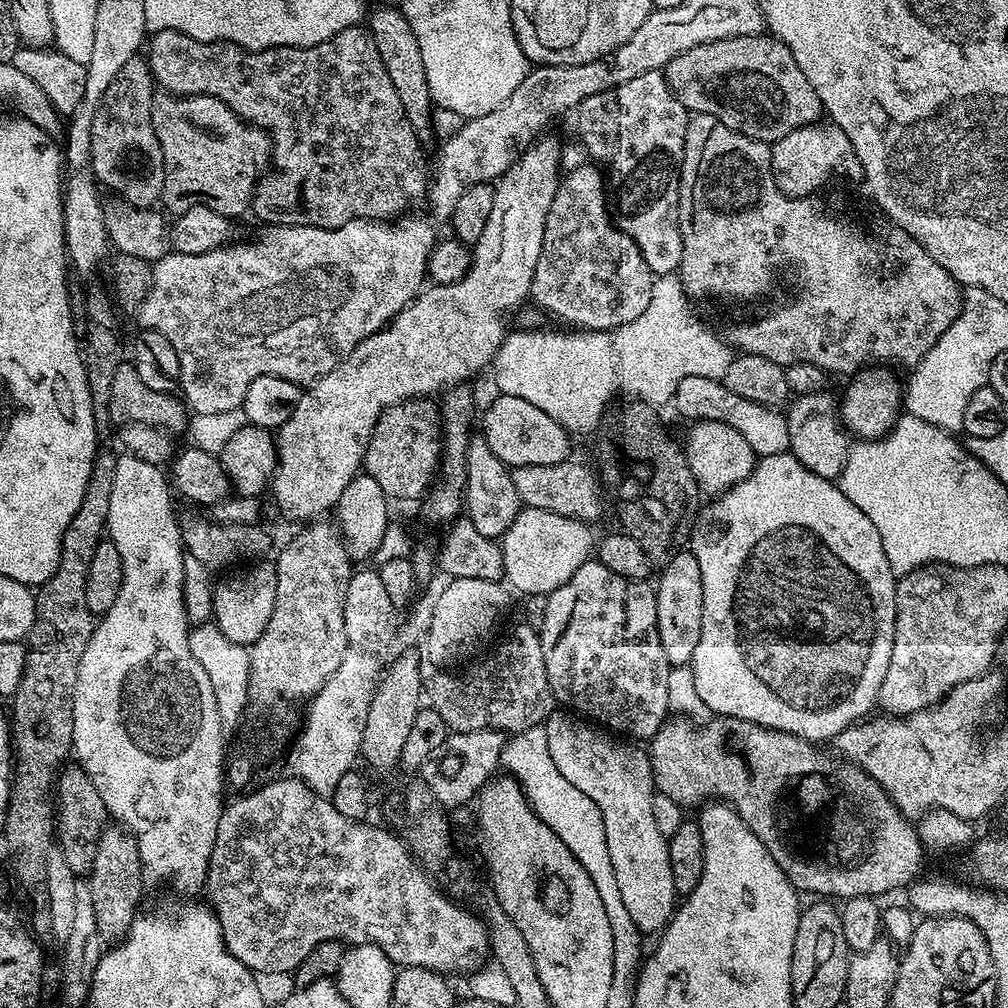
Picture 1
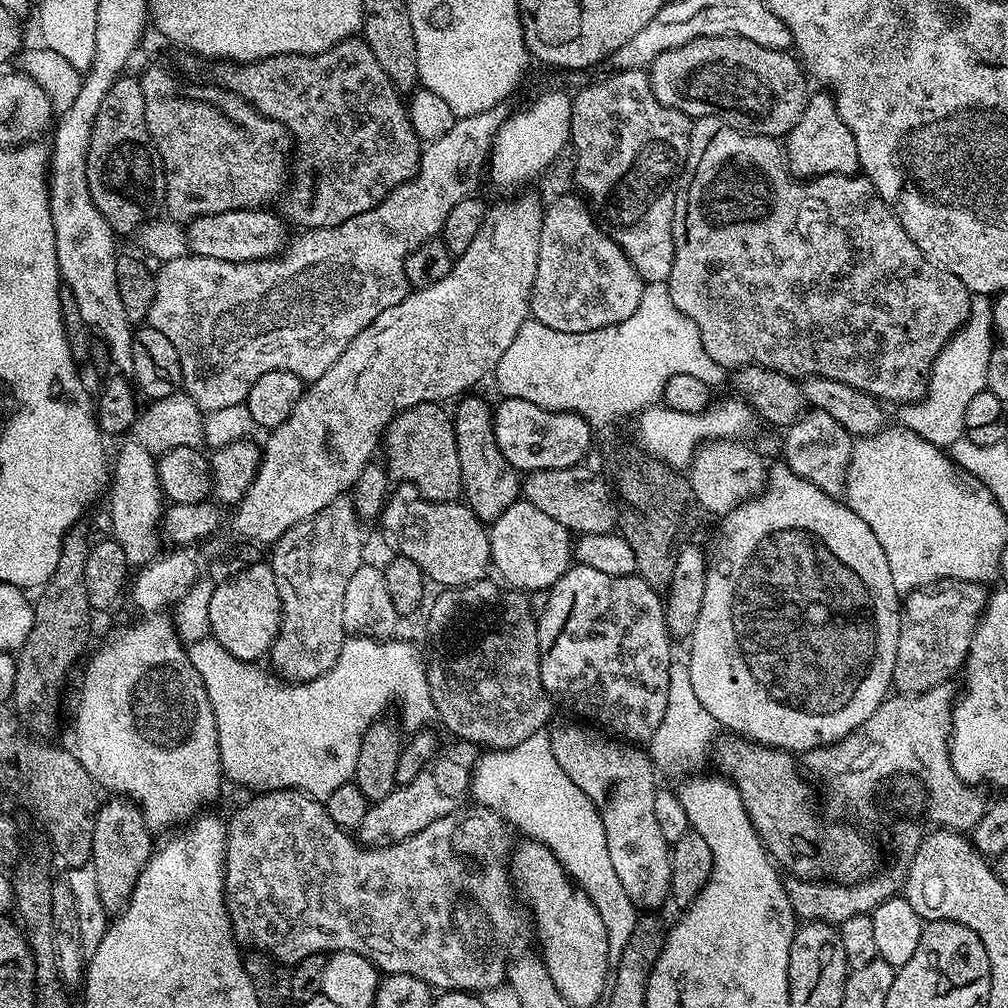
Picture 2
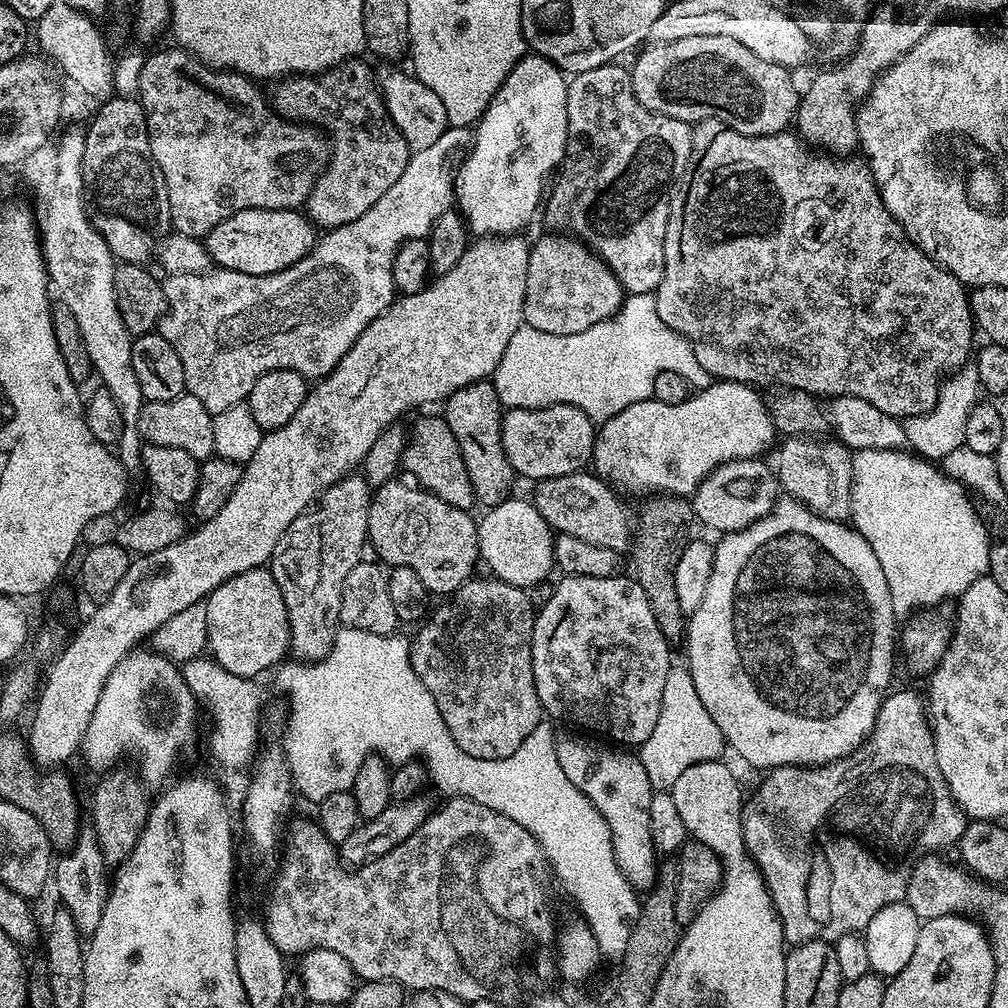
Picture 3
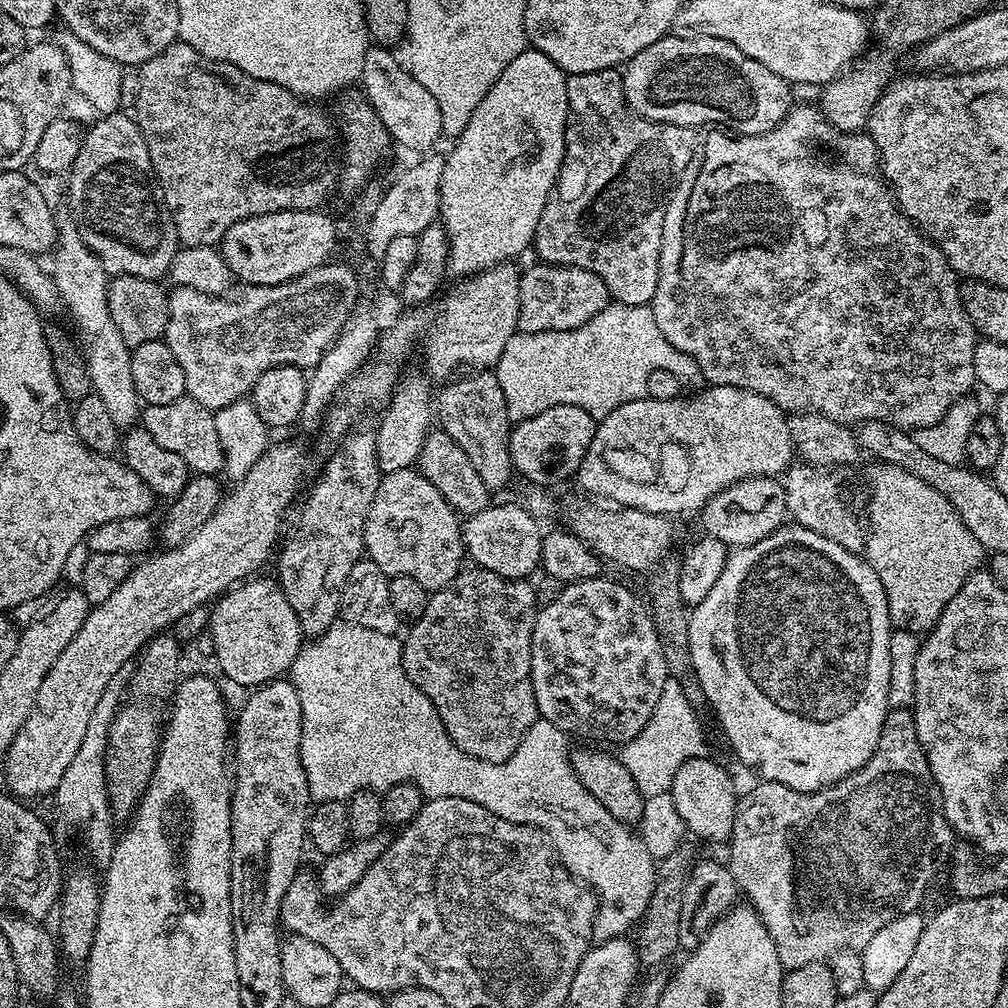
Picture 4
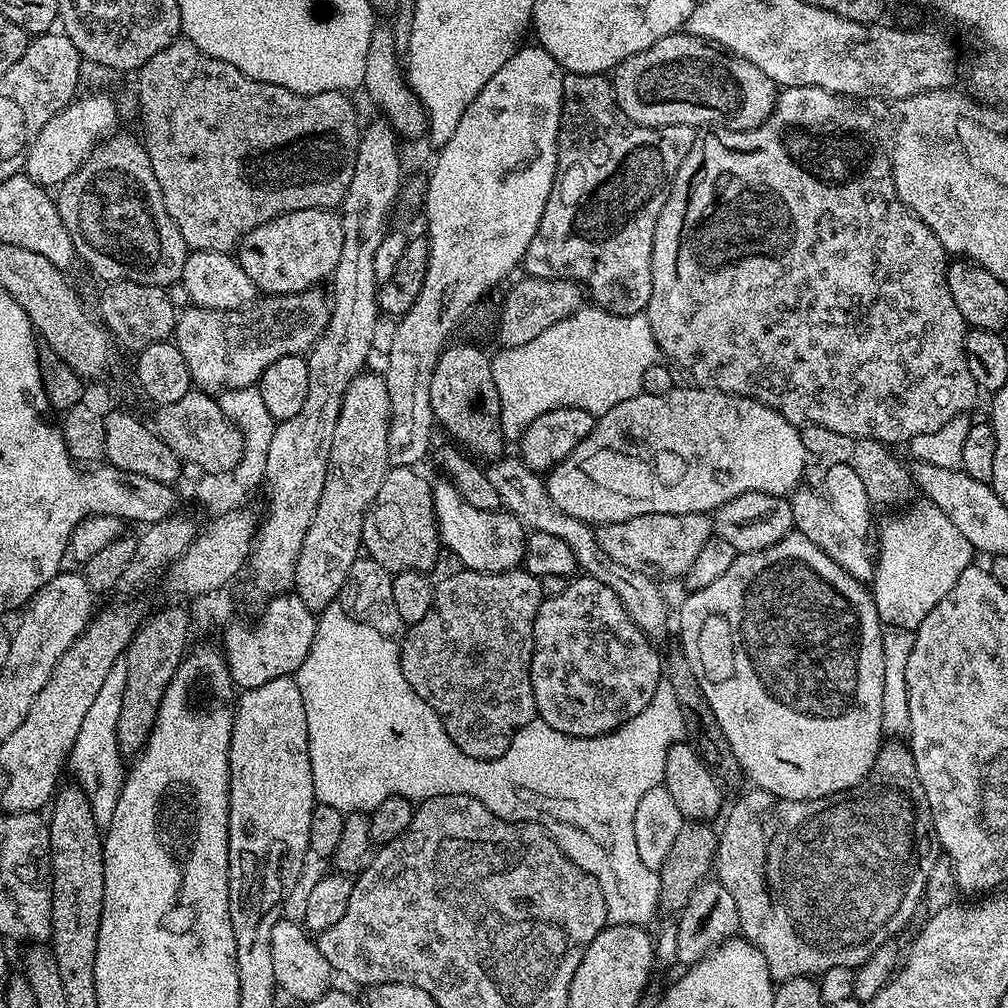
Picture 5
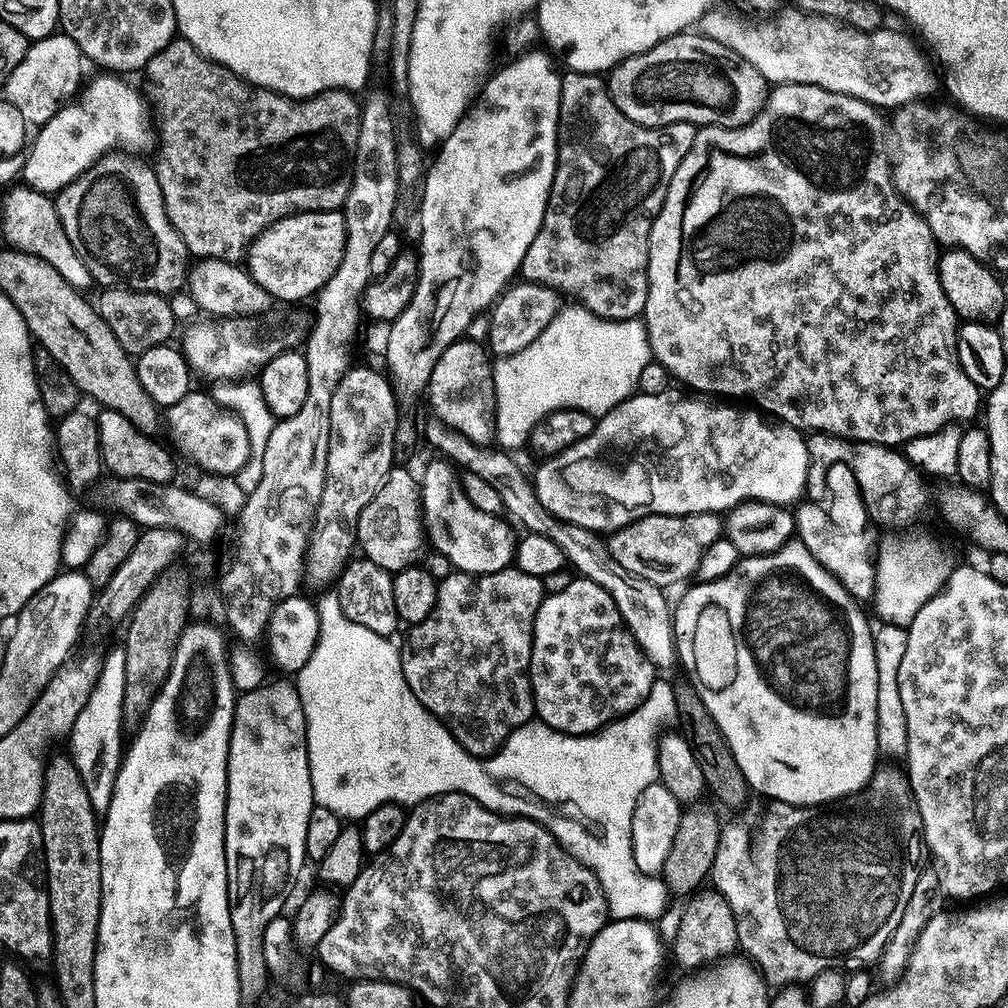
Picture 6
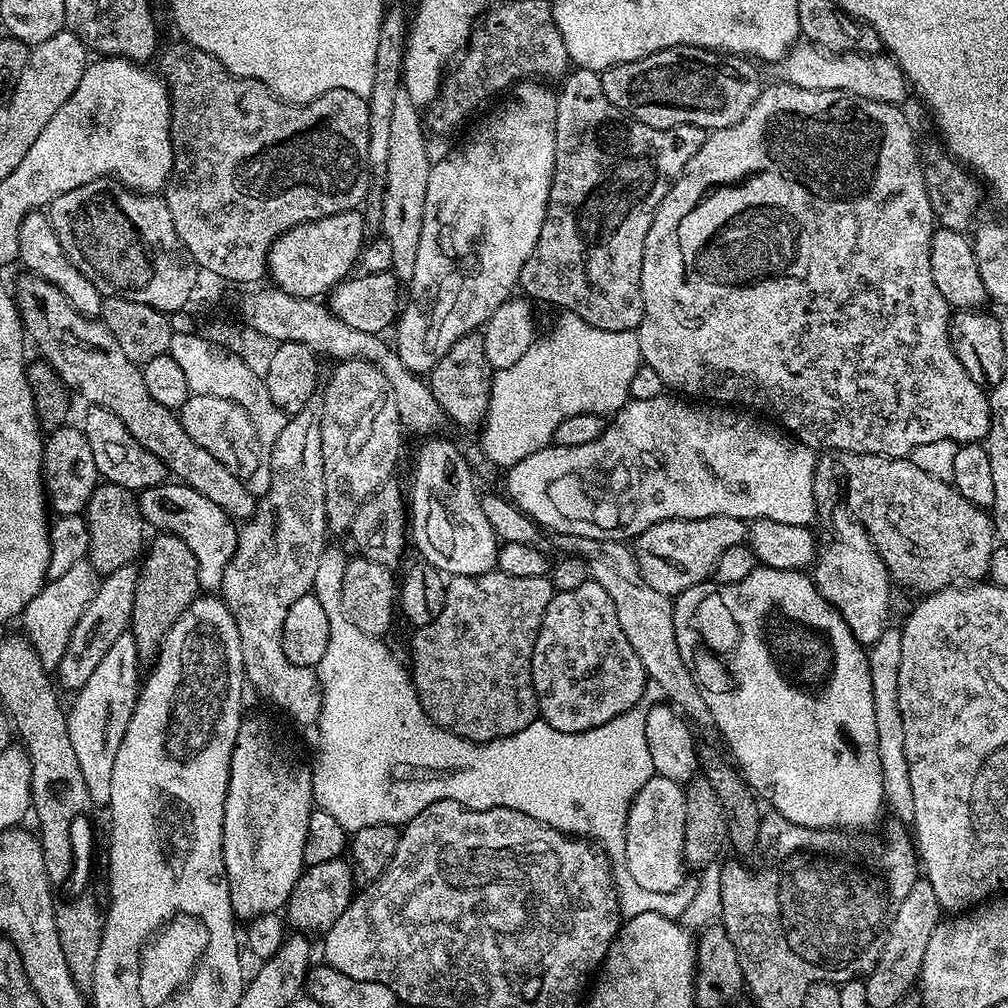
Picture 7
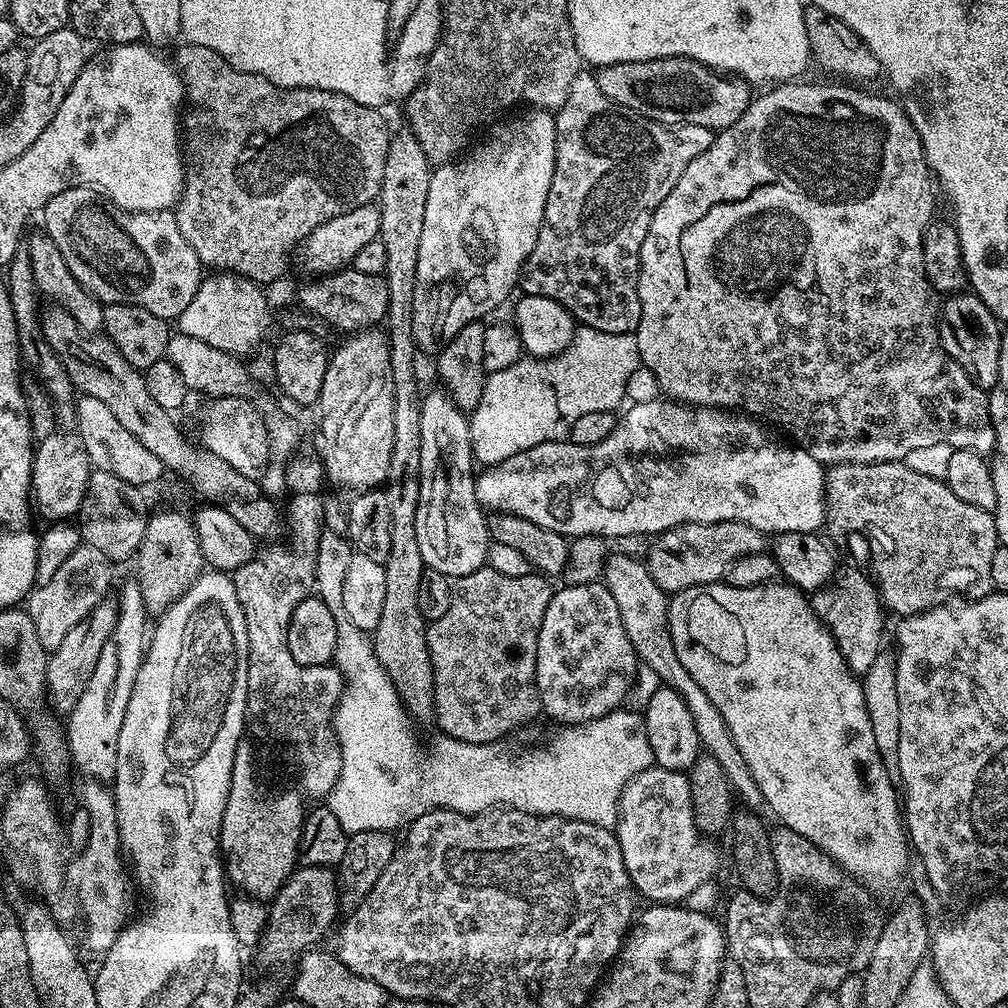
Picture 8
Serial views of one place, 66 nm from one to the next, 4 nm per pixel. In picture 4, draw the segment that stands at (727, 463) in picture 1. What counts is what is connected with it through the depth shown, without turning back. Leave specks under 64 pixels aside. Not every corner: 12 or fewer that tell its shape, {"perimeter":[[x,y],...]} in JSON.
{"perimeter":[[747,476],[699,509],[707,535],[744,548],[789,519],[774,476]]}

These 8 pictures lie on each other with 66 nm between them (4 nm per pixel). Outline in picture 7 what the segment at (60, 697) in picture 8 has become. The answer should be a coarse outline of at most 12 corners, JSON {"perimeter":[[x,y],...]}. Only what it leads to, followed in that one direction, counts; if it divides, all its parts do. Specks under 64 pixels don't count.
{"perimeter":[[137,565],[101,579],[54,670],[61,689],[90,682],[129,631]]}

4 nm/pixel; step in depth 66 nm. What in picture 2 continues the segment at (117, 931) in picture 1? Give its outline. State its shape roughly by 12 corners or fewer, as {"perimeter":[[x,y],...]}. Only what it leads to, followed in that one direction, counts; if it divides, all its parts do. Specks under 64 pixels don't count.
{"perimeter":[[133,801],[97,807],[90,867],[108,913],[154,851]]}

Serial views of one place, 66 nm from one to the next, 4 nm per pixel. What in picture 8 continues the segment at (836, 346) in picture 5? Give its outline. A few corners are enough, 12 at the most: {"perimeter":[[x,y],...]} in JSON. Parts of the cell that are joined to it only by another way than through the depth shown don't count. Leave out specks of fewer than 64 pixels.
{"perimeter":[[789,82],[640,251],[665,397],[991,457],[899,103]]}

